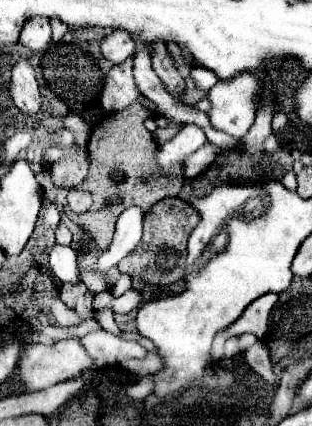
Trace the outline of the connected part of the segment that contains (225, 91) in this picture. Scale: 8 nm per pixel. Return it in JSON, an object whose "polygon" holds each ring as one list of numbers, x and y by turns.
{"polygon":[[241,73,231,81,219,81,207,93,211,103,207,113,211,127,243,141,255,121,259,89,259,79,253,73]]}

